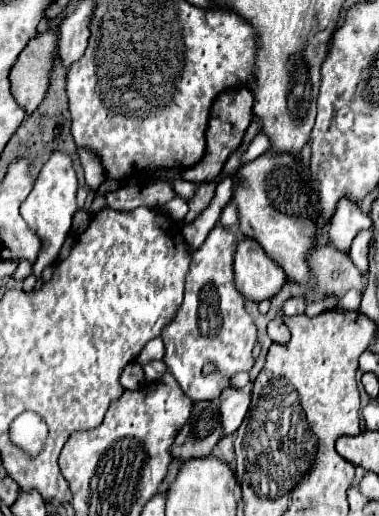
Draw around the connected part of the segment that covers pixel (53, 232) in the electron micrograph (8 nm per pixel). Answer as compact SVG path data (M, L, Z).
M54 151L50 155L50 159L44 163L30 195L26 197L26 201L20 207L24 221L40 235L40 239L44 239L42 253L38 255L38 259L34 263L34 275L36 277L40 277L44 267L52 265L58 257L58 251L60 251L60 247L68 235L68 229L72 225L72 215L78 211L76 191L78 191L78 179L76 179L76 171L72 167L70 155L66 155L62 151Z

